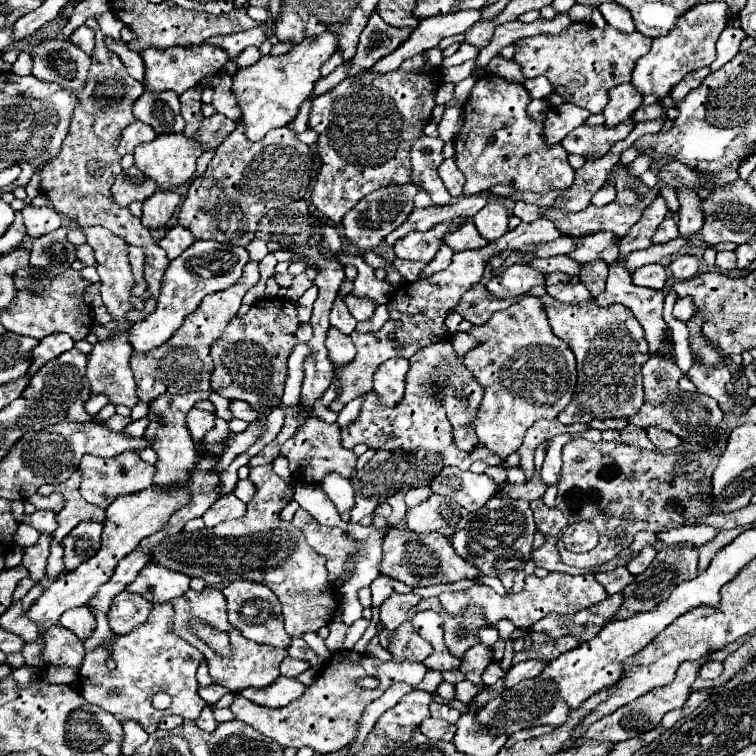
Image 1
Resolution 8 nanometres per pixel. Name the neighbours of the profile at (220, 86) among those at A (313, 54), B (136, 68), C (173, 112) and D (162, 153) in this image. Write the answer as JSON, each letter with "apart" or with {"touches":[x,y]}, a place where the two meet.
{"A":{"touches":[236,99]},"B":"apart","C":"apart","D":"apart"}

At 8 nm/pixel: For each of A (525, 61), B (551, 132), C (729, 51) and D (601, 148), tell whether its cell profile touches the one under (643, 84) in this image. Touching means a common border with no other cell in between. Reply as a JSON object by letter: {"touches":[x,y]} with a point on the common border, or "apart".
{"A":{"touches":[638,59]},"B":"apart","C":{"touches":[716,45]},"D":"apart"}

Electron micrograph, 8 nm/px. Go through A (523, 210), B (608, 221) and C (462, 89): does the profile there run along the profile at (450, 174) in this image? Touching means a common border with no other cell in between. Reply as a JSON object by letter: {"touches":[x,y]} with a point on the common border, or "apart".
{"A":"apart","B":"apart","C":"apart"}

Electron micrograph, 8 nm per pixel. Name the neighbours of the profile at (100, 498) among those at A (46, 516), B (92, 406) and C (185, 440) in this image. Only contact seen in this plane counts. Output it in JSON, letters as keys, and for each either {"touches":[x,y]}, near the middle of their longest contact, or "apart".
{"A":"apart","B":"apart","C":{"touches":[155,474]}}

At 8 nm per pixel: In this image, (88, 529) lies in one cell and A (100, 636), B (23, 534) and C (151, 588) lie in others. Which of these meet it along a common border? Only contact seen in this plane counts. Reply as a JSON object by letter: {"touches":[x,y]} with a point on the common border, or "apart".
{"A":"apart","B":"apart","C":"apart"}

